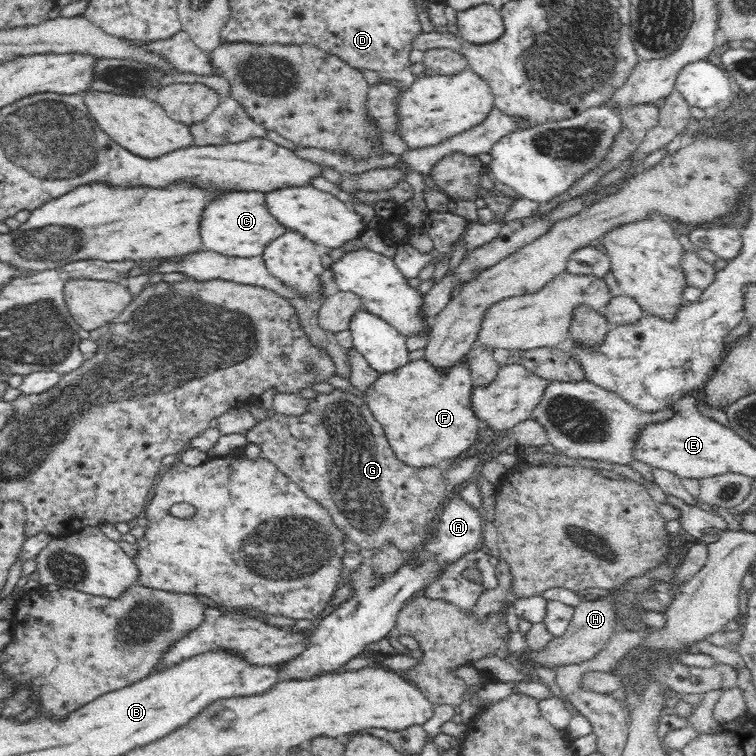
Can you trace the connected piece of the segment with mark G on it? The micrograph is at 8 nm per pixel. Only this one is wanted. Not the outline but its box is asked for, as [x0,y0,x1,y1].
[244,389,450,554]

